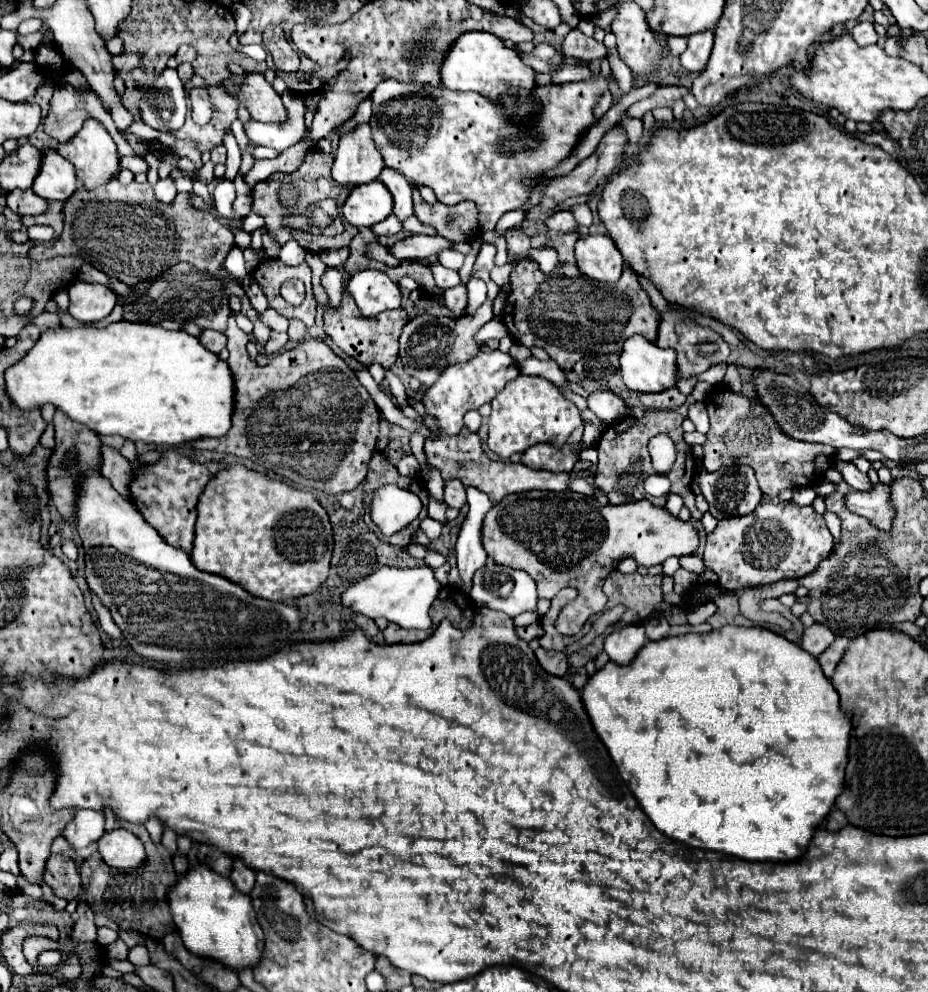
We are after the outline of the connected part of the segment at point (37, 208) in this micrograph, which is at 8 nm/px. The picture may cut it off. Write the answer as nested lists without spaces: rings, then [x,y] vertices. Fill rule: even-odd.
[[[31,188],[29,190],[13,190],[7,194],[7,206],[19,216],[37,216],[47,210],[47,200],[41,200]]]

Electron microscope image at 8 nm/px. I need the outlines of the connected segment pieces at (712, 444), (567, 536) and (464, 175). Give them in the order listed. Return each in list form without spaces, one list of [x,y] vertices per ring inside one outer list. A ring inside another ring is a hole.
[[[715,388],[709,398],[705,400],[711,430],[707,432],[703,466],[709,472],[719,470],[721,466],[729,464],[747,464],[755,470],[759,480],[759,488],[767,498],[777,498],[785,488],[803,488],[813,484],[813,458],[817,454],[835,456],[835,448],[821,446],[821,444],[803,444],[793,438],[787,438],[775,424],[769,410],[749,400],[747,396],[739,396],[725,388]],[[757,438],[773,438],[773,440],[757,440]]]
[[[531,490],[523,494],[509,494],[505,500],[495,504],[491,512],[485,516],[483,524],[483,548],[487,554],[501,566],[525,570],[527,574],[533,576],[537,584],[537,594],[539,598],[553,598],[561,588],[571,586],[579,592],[579,596],[567,604],[555,622],[557,632],[565,636],[577,634],[587,618],[601,614],[607,604],[607,596],[603,592],[603,582],[615,566],[627,558],[633,556],[637,564],[641,566],[655,566],[663,564],[669,556],[689,556],[697,550],[699,546],[699,536],[697,530],[691,522],[683,522],[675,516],[671,516],[665,508],[653,506],[649,500],[639,500],[639,502],[629,502],[629,504],[605,504],[599,494],[597,496],[585,496],[585,494],[575,494],[575,492],[543,492],[543,490]]]
[[[601,70],[593,72],[591,78],[581,82],[537,86],[529,98],[533,108],[537,108],[537,102],[541,102],[541,110],[527,116],[523,122],[515,122],[505,114],[503,100],[489,100],[477,92],[453,92],[443,84],[419,86],[413,82],[383,80],[371,94],[373,116],[369,126],[385,166],[399,170],[415,184],[429,186],[441,204],[453,206],[463,200],[473,200],[479,208],[481,230],[493,230],[505,212],[517,210],[529,200],[531,190],[525,186],[527,180],[533,182],[541,178],[547,170],[555,168],[573,152],[583,132],[587,132],[593,124],[593,108],[599,102],[599,96],[607,90],[609,82]]]

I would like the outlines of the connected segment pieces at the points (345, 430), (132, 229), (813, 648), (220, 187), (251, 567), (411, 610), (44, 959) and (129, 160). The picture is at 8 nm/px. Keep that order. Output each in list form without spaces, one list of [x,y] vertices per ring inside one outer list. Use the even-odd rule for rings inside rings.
[[[235,316],[229,318],[227,328],[227,350],[229,350],[229,370],[235,382],[235,408],[231,416],[231,430],[221,438],[201,438],[189,442],[195,450],[217,450],[235,454],[239,458],[249,458],[257,464],[263,464],[269,470],[279,472],[289,478],[299,488],[315,488],[327,494],[339,494],[353,490],[369,470],[369,460],[377,448],[379,436],[379,410],[369,396],[369,392],[359,384],[355,372],[347,366],[343,358],[339,358],[323,338],[315,338],[309,342],[301,342],[297,348],[275,356],[267,366],[257,366],[249,360],[247,342],[239,340],[245,334],[235,324]]]
[[[113,176],[113,180],[109,180],[109,182],[107,182],[105,186],[101,186],[101,188],[95,188],[95,190],[77,190],[69,200],[65,200],[63,214],[65,214],[65,228],[63,228],[63,234],[59,236],[59,240],[57,240],[53,246],[31,246],[31,248],[29,248],[29,258],[31,258],[31,260],[45,260],[45,258],[53,258],[53,256],[81,256],[87,264],[103,270],[103,272],[109,274],[111,278],[117,278],[117,280],[121,280],[121,282],[125,282],[125,284],[129,284],[129,286],[133,286],[133,284],[137,284],[137,282],[141,282],[141,280],[151,280],[153,276],[165,272],[167,268],[171,268],[173,264],[179,264],[179,262],[189,262],[189,264],[197,266],[199,270],[209,270],[209,272],[217,274],[219,278],[221,278],[223,274],[229,276],[229,274],[225,272],[225,268],[223,268],[223,262],[225,262],[227,252],[235,246],[233,234],[231,234],[223,224],[219,224],[209,212],[203,212],[203,210],[193,208],[193,206],[189,204],[187,194],[177,194],[171,204],[161,204],[159,200],[155,200],[153,188],[151,188],[147,182],[145,182],[145,184],[139,184],[139,182],[133,180],[129,186],[121,186],[121,184],[119,184],[119,178]]]
[[[813,624],[811,628],[805,628],[801,648],[807,650],[811,656],[819,656],[833,644],[833,640],[835,640],[835,634],[829,628],[821,624]]]
[[[221,178],[215,186],[215,192],[213,192],[213,200],[215,200],[215,208],[217,212],[223,216],[223,218],[229,218],[229,220],[241,220],[241,216],[235,214],[233,210],[233,200],[235,200],[235,182],[233,180],[227,180],[227,178]]]
[[[235,464],[211,478],[199,498],[195,542],[191,552],[193,564],[203,572],[219,574],[237,582],[253,596],[273,602],[289,602],[299,596],[313,594],[327,580],[331,554],[333,530],[329,516],[309,492],[295,490],[285,482],[271,480],[261,472]]]
[[[429,566],[423,568],[381,568],[375,574],[367,576],[365,580],[349,586],[339,602],[343,608],[351,608],[353,612],[359,612],[369,618],[383,616],[389,622],[399,624],[401,628],[431,628],[431,618],[429,618],[429,606],[433,604],[437,592],[439,592],[439,582],[435,580],[433,572]]]
[[[43,952],[39,958],[37,958],[37,968],[43,972],[51,972],[51,970],[57,970],[61,968],[63,964],[63,956],[61,952]]]
[[[121,156],[121,168],[131,170],[133,174],[147,172],[147,162],[141,156]]]

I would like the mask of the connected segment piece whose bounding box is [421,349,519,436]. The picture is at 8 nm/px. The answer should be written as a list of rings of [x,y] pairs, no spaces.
[[[480,349],[479,354],[473,360],[469,360],[465,364],[449,366],[441,374],[441,378],[431,388],[427,388],[421,402],[423,402],[425,410],[439,420],[439,426],[443,428],[443,432],[453,436],[463,428],[463,414],[467,410],[479,408],[479,406],[491,402],[497,396],[497,392],[501,392],[505,388],[505,384],[509,380],[517,378],[517,374],[519,374],[517,362],[509,354],[503,354],[501,350]]]

